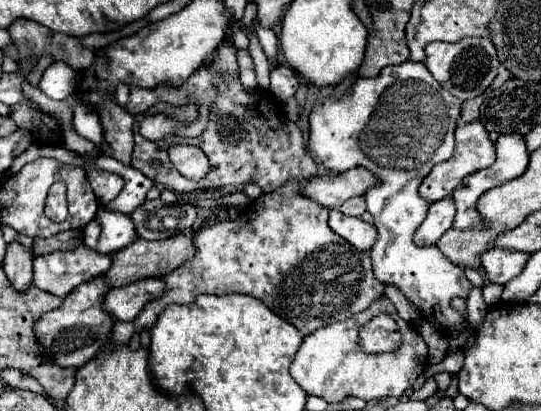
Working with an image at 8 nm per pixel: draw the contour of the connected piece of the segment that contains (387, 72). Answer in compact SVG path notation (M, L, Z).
M403 62L397 66L387 66L375 78L357 78L353 86L339 98L323 98L309 116L309 152L321 164L325 164L331 172L347 172L351 168L363 166L371 170L381 184L375 190L365 194L367 212L375 218L377 228L377 242L371 248L369 256L373 260L373 274L385 286L395 286L403 292L403 296L413 304L413 308L441 334L449 334L457 324L463 322L467 312L459 312L451 308L453 298L467 298L473 284L465 278L463 270L451 264L443 254L435 248L419 248L413 244L413 234L421 226L429 202L423 200L417 192L423 178L431 172L431 168L439 162L445 162L453 154L455 138L453 132L457 128L457 120L461 114L461 102L443 90L433 74L427 70L423 62Z

